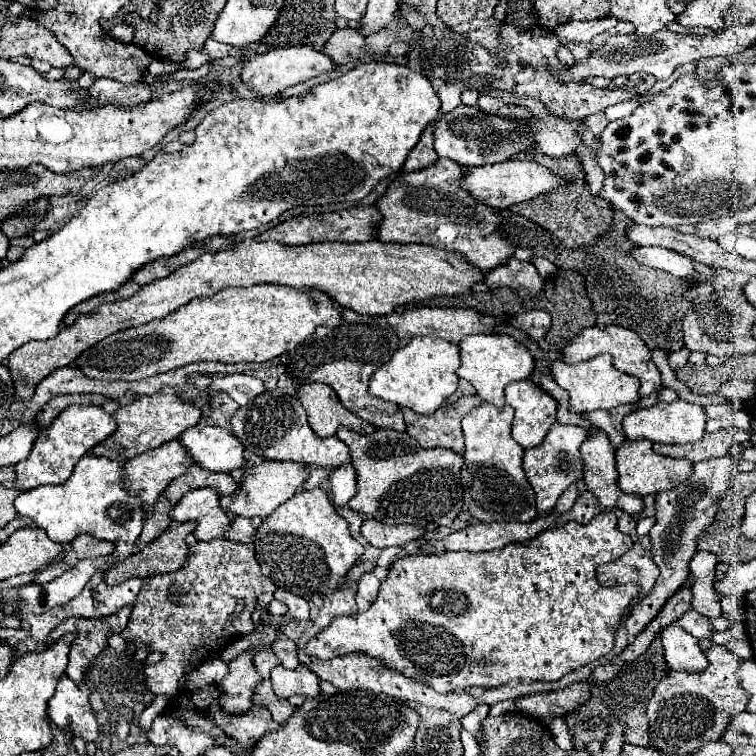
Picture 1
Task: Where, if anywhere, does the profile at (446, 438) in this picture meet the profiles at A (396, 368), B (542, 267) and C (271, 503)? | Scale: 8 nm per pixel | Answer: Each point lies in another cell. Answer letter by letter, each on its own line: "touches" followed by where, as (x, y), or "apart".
A: touches (422, 413)
B: apart
C: apart

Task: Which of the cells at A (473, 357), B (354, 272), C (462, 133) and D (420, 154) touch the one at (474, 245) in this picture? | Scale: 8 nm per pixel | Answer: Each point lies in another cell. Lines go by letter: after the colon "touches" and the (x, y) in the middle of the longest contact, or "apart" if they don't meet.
A: apart
B: touches (434, 247)
C: touches (453, 161)
D: touches (420, 169)

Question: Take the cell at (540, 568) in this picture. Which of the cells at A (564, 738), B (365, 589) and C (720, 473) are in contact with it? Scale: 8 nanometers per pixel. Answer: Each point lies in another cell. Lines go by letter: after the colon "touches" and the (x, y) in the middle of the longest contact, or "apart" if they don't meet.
A: apart
B: touches (377, 593)
C: touches (630, 607)

